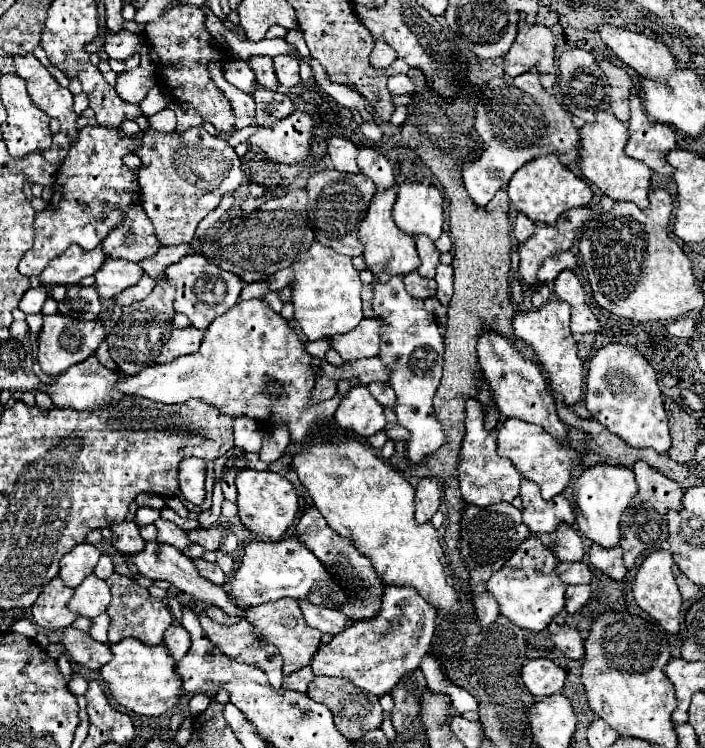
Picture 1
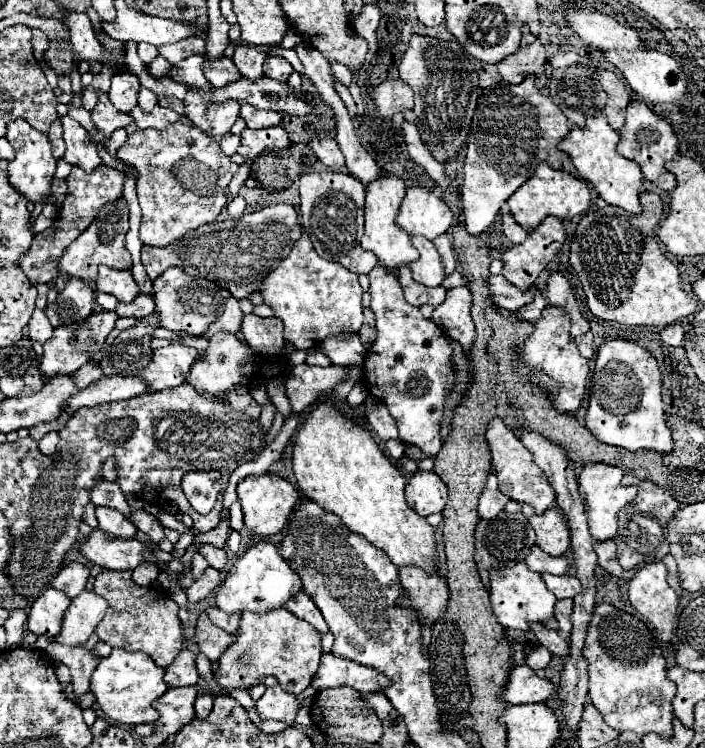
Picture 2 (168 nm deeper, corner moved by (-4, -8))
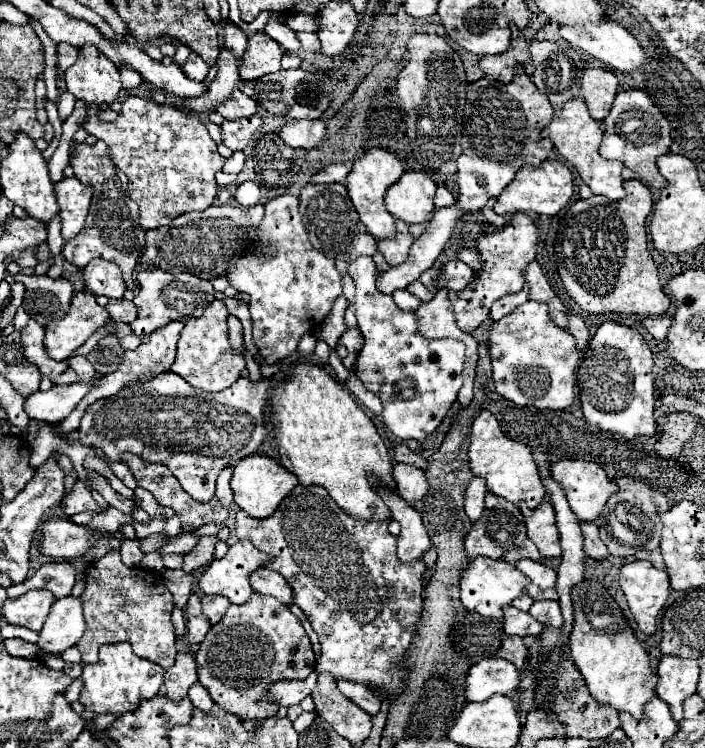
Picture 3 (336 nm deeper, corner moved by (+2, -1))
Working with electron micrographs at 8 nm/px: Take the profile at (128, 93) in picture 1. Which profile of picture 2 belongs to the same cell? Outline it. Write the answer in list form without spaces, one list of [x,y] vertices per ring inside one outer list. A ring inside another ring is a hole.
[[[117,72],[111,78],[111,88],[109,88],[109,98],[113,106],[121,112],[131,112],[137,106],[137,96],[141,90],[141,82],[135,74],[129,72]]]

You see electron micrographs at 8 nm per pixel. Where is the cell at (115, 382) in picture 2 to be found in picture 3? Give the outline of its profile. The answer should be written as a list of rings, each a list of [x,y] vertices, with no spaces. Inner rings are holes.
[[[95,381],[89,383],[73,383],[67,387],[53,385],[49,391],[35,391],[29,395],[23,403],[23,411],[29,415],[29,419],[45,421],[45,423],[59,423],[59,419],[65,419],[83,399],[83,395],[93,387]]]

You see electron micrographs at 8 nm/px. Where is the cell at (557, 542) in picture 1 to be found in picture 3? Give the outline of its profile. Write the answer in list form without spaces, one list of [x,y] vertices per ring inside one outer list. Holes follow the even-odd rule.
[[[525,539],[519,547],[507,551],[501,559],[505,559],[507,563],[515,563],[519,559],[531,559],[531,561],[539,561],[539,563],[543,561],[543,557],[539,555],[539,551],[537,551],[535,543],[531,543],[531,539]]]

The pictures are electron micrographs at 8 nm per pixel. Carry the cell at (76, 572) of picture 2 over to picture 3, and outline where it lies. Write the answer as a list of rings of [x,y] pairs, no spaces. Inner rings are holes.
[[[57,561],[57,563],[43,565],[27,583],[11,585],[7,589],[7,595],[11,599],[17,599],[19,595],[27,593],[29,589],[47,589],[59,599],[59,597],[67,597],[71,593],[73,583],[75,583],[73,565],[67,561]]]

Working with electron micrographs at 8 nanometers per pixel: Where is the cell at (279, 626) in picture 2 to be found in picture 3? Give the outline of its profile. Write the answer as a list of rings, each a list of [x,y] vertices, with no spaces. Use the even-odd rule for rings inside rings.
[[[253,593],[249,601],[245,601],[243,605],[229,605],[223,619],[217,625],[213,625],[205,635],[199,651],[195,653],[195,661],[197,661],[199,683],[211,693],[211,699],[219,707],[231,711],[243,721],[275,717],[279,705],[267,699],[271,683],[307,679],[309,673],[315,671],[315,653],[299,619],[287,609],[287,605],[279,603],[277,599],[267,599],[267,595],[259,593]]]

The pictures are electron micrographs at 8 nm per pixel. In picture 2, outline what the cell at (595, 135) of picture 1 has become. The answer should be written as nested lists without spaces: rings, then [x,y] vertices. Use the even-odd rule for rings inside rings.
[[[599,114],[599,116],[591,116],[583,130],[577,126],[571,128],[569,136],[559,144],[559,148],[569,154],[579,176],[583,180],[587,180],[607,204],[619,206],[633,214],[641,214],[643,206],[639,202],[639,194],[643,190],[643,172],[637,166],[637,162],[631,162],[631,160],[623,158],[621,154],[617,154],[617,150],[615,150],[617,142],[619,142],[619,132],[615,132],[609,126],[607,118],[603,114]]]

